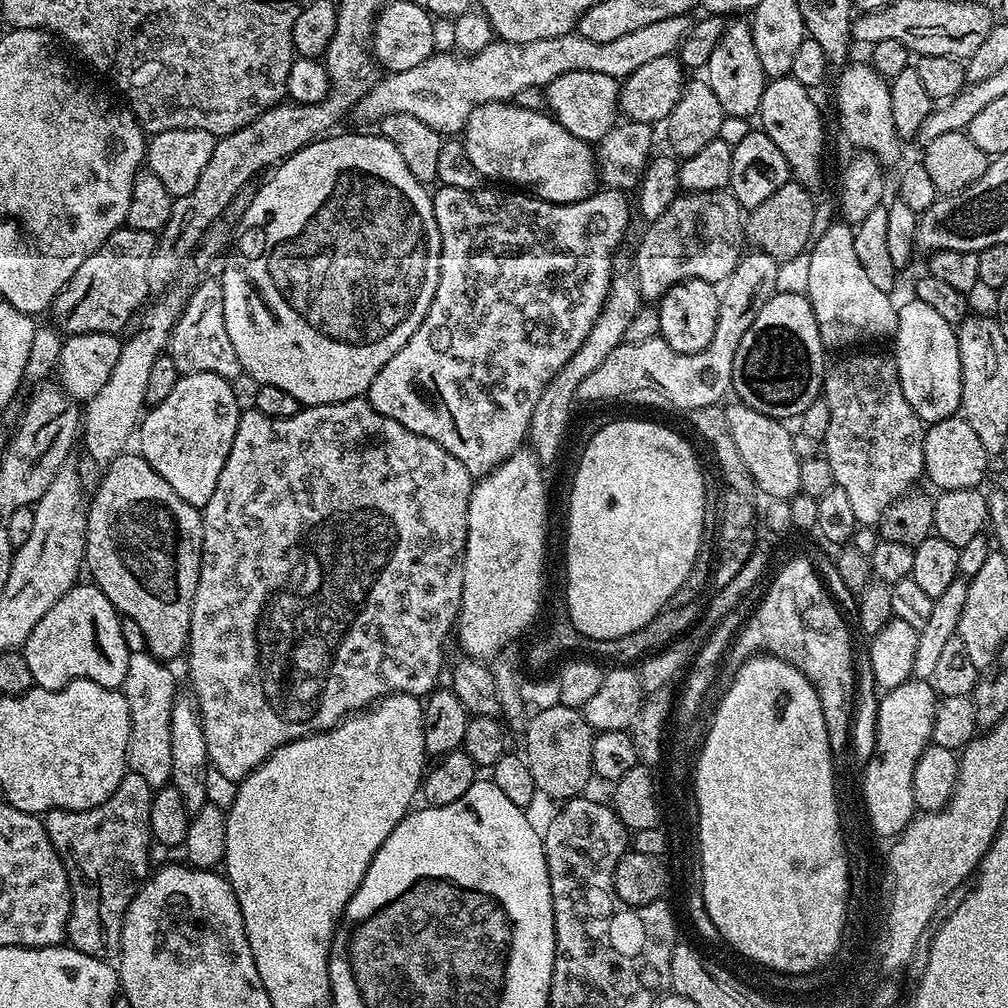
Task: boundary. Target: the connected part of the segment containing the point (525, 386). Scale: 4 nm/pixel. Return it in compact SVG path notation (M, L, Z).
M440 186L435 189L437 192L433 191L431 193L432 209L434 210L434 218L438 222L438 234L440 235L438 290L434 290L434 302L430 302L430 310L426 310L426 318L422 318L422 326L418 326L418 330L414 330L414 334L410 334L410 342L406 342L406 346L402 346L402 350L398 350L398 354L394 354L394 358L390 358L390 362L386 362L386 366L382 366L382 370L378 370L378 374L372 379L372 384L368 387L366 393L368 403L372 405L374 410L378 410L378 414L382 414L386 418L394 418L394 422L402 422L402 426L406 426L406 430L414 430L414 434L422 434L422 438L430 438L434 442L438 442L438 446L442 446L442 450L450 450L450 454L454 454L454 458L458 458L458 462L462 462L462 466L466 466L466 470L474 478L479 478L487 472L494 471L506 458L510 458L515 452L520 451L528 434L530 418L534 414L534 406L538 406L538 398L542 398L542 390L546 390L546 386L552 381L554 374L558 374L558 370L562 370L562 366L566 366L566 362L570 362L570 358L574 358L576 351L586 342L586 338L590 334L590 330L594 326L598 314L602 311L605 302L608 300L608 291L612 285L612 277L614 275L612 259L616 256L616 247L623 242L624 235L628 232L628 208L630 212L629 197L627 200L624 197L627 195L619 188L597 190L592 195L587 196L586 199L579 200L578 202L570 202L569 204L551 204L545 200L538 200L531 194L521 194L516 190L499 192L496 188L499 187L481 186L474 190L454 190L453 188Z

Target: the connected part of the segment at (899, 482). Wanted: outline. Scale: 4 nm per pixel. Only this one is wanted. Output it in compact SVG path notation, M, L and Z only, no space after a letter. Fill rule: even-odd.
M860 352L857 356L848 356L845 360L840 360L836 365L829 367L824 373L824 386L822 398L826 406L830 406L830 430L826 430L822 441L822 455L825 460L830 462L830 470L834 474L835 487L841 488L846 493L846 499L850 502L854 510L854 518L857 525L879 525L880 517L885 510L900 496L905 496L907 492L913 491L916 479L924 476L924 433L926 425L923 420L910 410L910 402L906 402L906 394L902 394L902 382L898 378L898 366L891 355L883 356L880 352Z

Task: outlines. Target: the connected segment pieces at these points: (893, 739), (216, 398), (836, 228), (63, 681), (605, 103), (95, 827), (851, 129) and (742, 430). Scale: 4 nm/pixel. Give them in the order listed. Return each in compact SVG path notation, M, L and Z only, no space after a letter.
M913 678L902 682L902 686L887 689L879 697L879 703L876 724L878 750L863 769L863 806L871 831L895 838L914 818L914 766L931 741L938 697L929 681Z
M218 374L181 375L173 392L162 402L151 405L138 425L139 455L150 462L150 466L154 466L154 470L158 470L158 474L170 482L170 486L174 486L178 498L201 510L214 495L218 474L222 474L222 466L226 466L226 458L230 458L230 446L234 446L234 434L238 434L242 405L236 401L236 392L232 388L235 387Z
M847 222L840 224L829 223L824 229L822 238L811 245L810 251L810 274L809 286L806 291L810 306L814 310L814 318L818 322L820 337L825 349L848 348L851 344L860 344L863 340L876 340L879 336L896 335L896 313L897 305L892 305L892 296L887 292L878 290L874 282L862 270L862 262L858 262L858 254L854 250L854 228Z
M91 582L77 583L75 588L62 594L62 598L42 614L38 626L30 630L22 646L33 685L58 690L72 680L89 680L98 682L98 686L119 689L126 678L129 655L122 638L121 619L110 598Z
M593 72L562 74L546 86L547 111L552 119L558 121L566 130L570 130L574 138L598 142L606 138L606 134L610 134L612 128L615 128L618 123L620 86L621 81L610 74L594 74Z
M127 771L122 782L118 782L118 790L106 802L77 812L56 808L43 817L44 828L56 853L64 860L72 887L67 943L82 954L109 962L120 955L124 915L136 897L138 882L150 872L148 844L153 843L150 830L153 791L141 775Z
M871 63L851 64L840 70L842 72L836 82L836 110L840 114L840 126L853 149L873 152L881 165L889 166L899 158L902 147L900 136L894 130L889 81L879 76Z
M739 402L727 405L724 412L730 434L733 435L734 443L738 448L738 455L746 464L755 491L787 501L801 495L801 458L794 452L793 433L788 430L789 425L766 414L758 414L758 410Z

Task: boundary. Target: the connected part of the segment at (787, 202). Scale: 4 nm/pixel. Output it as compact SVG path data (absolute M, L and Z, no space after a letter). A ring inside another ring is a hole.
M795 182L784 184L762 206L751 209L744 222L744 234L747 243L753 249L770 254L778 262L802 255L809 247L811 228L818 219L813 193L804 185Z

